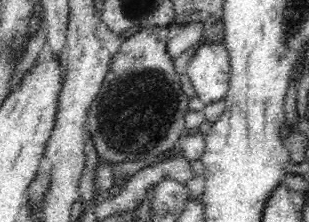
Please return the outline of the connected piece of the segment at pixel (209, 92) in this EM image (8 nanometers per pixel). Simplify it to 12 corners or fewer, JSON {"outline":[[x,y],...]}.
{"outline":[[201,44],[186,73],[203,104],[225,99],[226,45]]}

